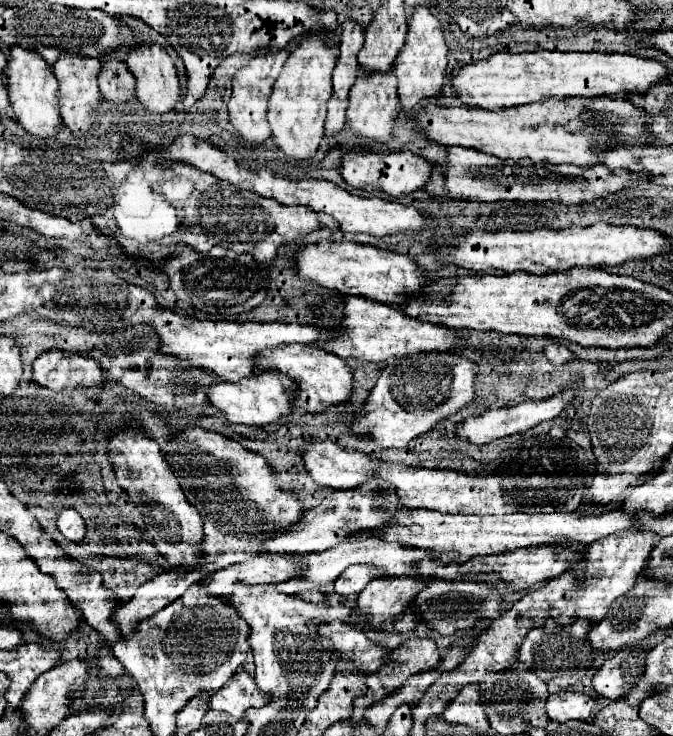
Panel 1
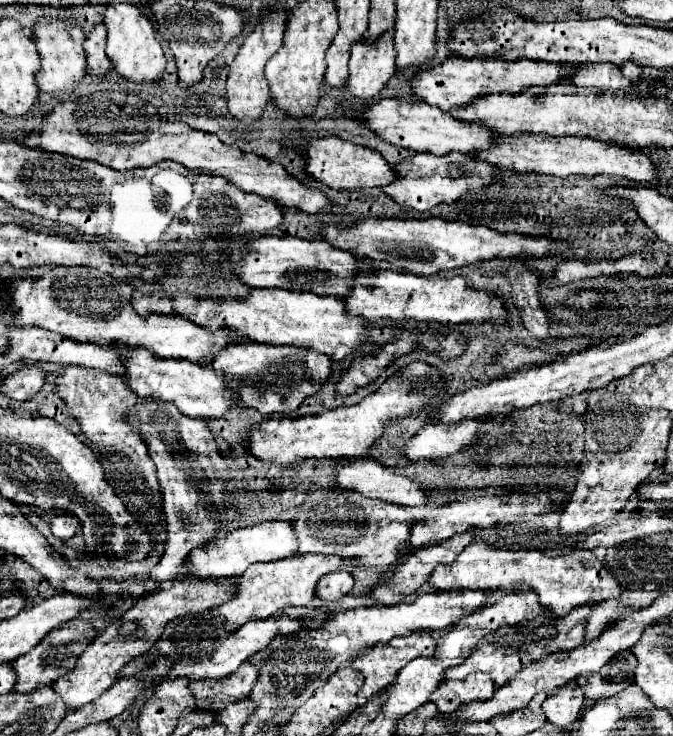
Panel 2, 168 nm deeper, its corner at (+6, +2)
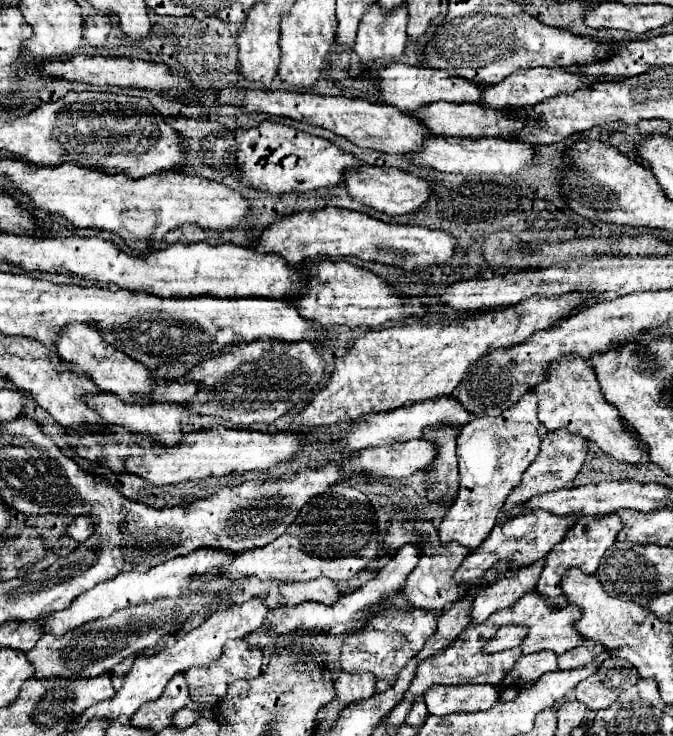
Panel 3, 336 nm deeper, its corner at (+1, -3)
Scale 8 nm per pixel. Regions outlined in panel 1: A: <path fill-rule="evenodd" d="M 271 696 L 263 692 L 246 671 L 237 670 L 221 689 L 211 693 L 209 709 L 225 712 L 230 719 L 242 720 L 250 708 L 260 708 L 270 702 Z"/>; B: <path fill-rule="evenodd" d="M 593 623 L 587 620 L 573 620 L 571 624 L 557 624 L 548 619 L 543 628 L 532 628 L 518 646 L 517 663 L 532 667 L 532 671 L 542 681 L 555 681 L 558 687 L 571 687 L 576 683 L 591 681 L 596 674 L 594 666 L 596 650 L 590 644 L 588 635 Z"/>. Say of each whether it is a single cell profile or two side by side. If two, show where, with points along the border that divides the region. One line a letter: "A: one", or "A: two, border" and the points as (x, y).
A: one
B: one

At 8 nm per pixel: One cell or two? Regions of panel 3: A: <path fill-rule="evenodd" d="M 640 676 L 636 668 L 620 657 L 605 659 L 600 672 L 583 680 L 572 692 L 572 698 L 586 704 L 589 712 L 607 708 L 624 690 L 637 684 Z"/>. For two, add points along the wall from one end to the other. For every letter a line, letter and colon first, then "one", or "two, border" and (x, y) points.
A: one

